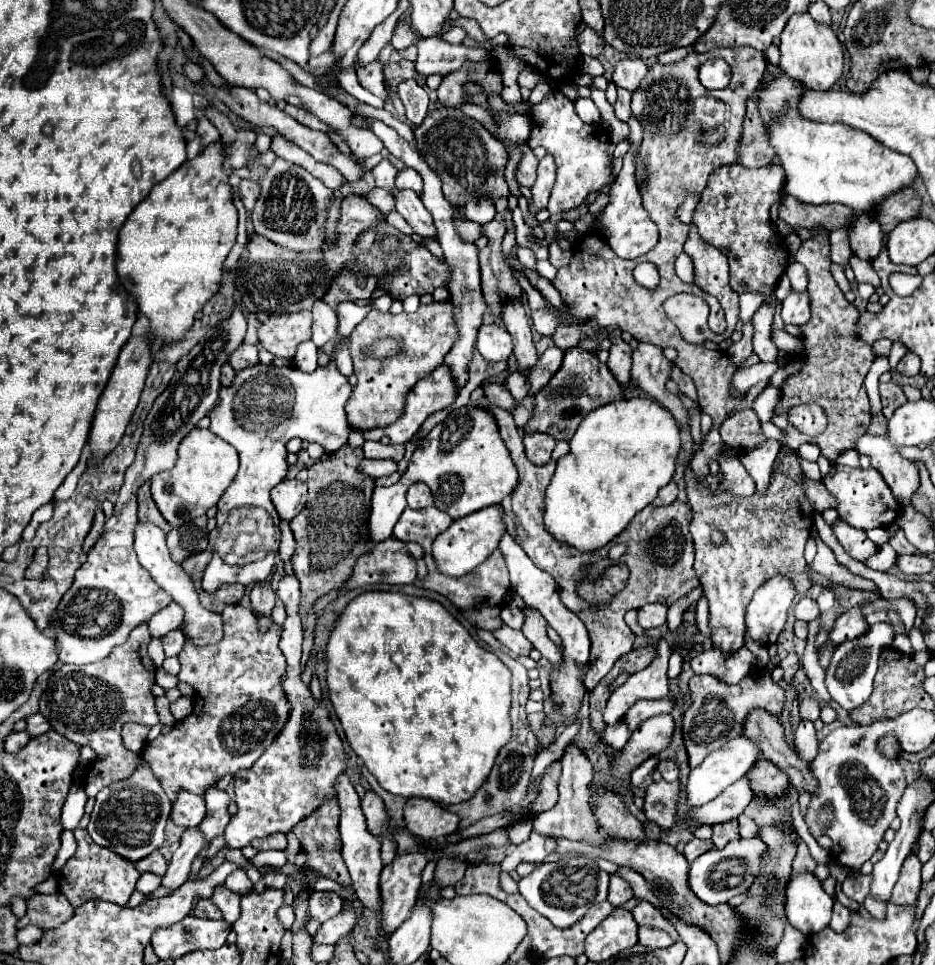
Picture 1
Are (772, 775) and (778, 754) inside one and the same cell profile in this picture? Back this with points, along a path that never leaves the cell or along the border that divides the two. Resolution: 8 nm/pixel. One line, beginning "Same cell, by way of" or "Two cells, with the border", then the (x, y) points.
Two cells, with the border (763, 757), (785, 772), (789, 777), (790, 783)

